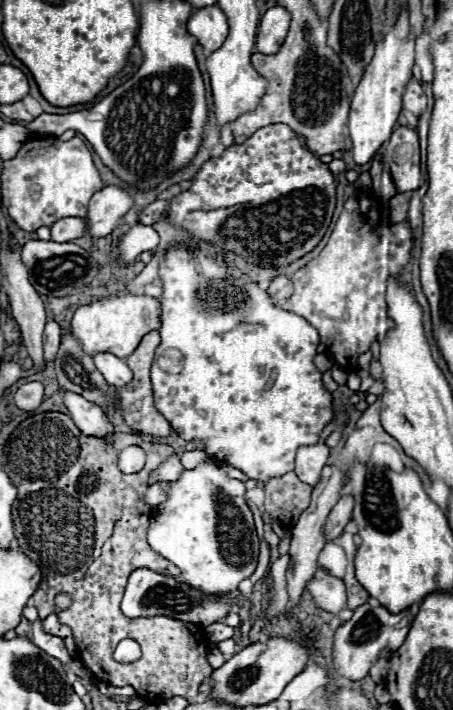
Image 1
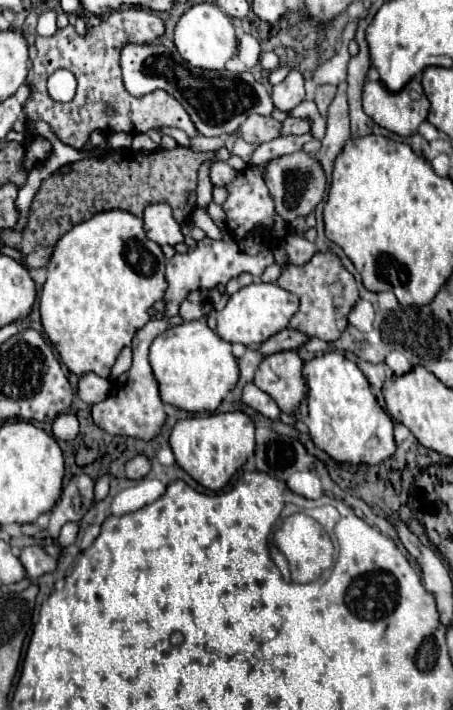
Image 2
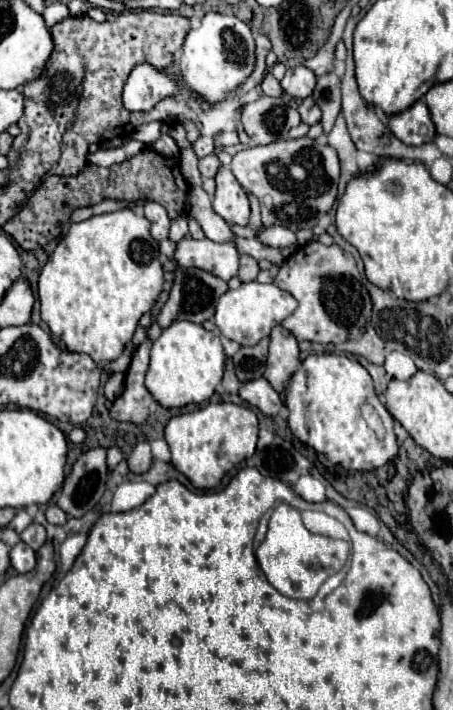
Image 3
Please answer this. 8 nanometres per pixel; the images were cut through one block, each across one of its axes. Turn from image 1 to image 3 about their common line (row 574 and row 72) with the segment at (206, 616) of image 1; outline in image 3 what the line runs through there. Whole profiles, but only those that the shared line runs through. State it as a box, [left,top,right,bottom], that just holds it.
[124,62,186,112]

